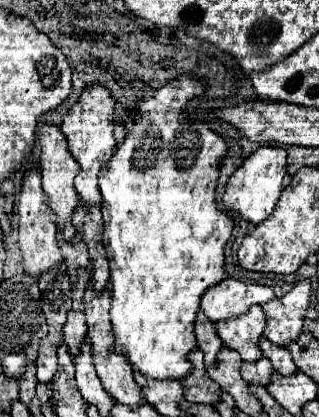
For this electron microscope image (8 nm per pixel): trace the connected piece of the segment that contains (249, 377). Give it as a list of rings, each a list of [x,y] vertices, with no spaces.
[[[262,357],[260,361],[256,363],[244,363],[242,365],[242,377],[248,381],[248,383],[260,383],[260,385],[268,385],[270,379],[272,379],[272,363]]]

